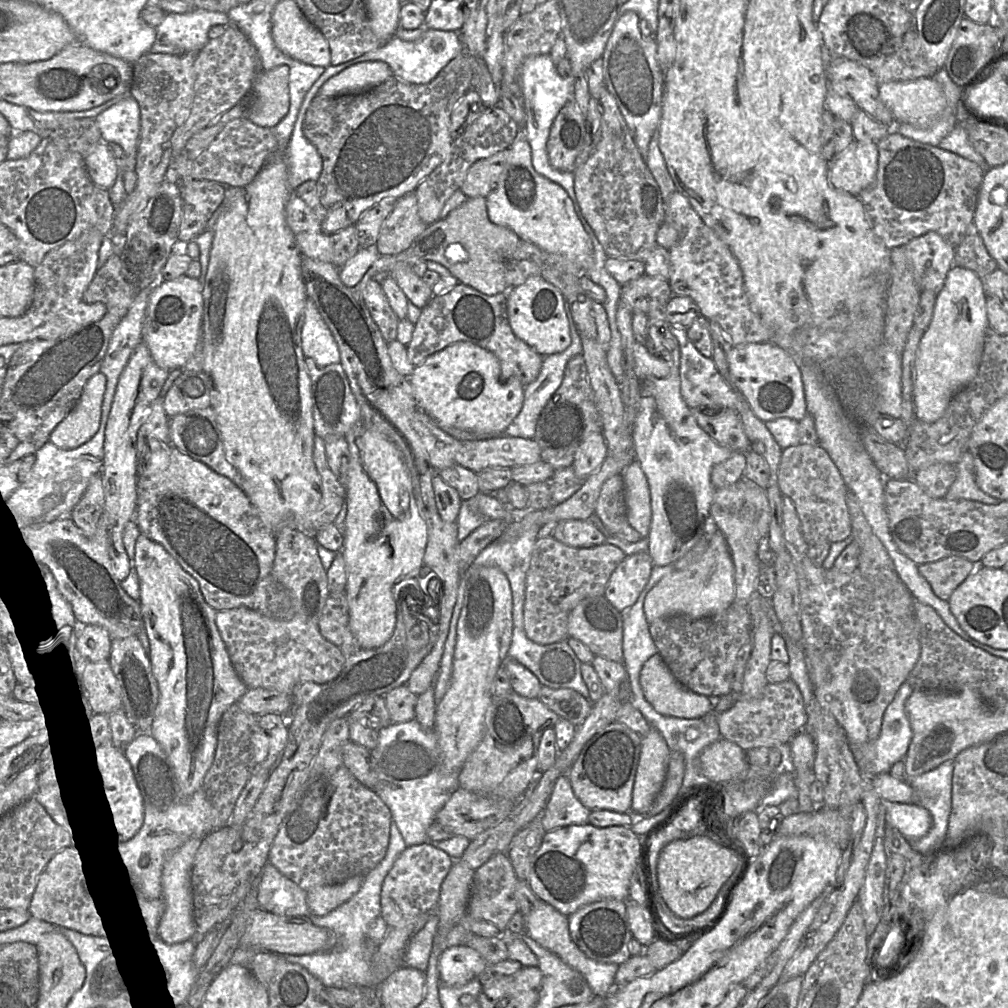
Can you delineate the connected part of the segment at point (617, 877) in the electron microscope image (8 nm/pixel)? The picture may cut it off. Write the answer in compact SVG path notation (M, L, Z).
M590 823L559 827L545 833L542 844L535 853L528 877L533 893L569 916L579 908L604 899L629 899L629 886L633 872L638 866L640 837L628 826L596 827Z

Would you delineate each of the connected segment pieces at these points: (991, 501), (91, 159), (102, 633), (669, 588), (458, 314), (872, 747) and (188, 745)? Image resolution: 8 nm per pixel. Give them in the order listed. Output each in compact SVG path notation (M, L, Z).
M966 451L956 464L957 477L945 495L947 500L972 500L988 505L997 505L1001 501L983 492L975 478L974 458Z
M108 143L94 146L84 158L88 175L99 188L109 191L118 174L116 159Z
M77 621L75 641L81 659L82 657L109 659L112 639L105 628Z
M721 531L708 540L702 556L688 567L661 578L644 601L644 613L649 624L656 619L680 614L690 618L707 618L724 611L735 599L736 584L731 553Z
M461 282L448 292L433 296L422 308L407 345L409 361L417 367L430 355L449 345L471 342L497 357L502 380L517 378L525 386L530 384L540 373L543 357L513 332L508 320L507 296L505 293L487 295Z
M905 681L886 708L879 737L862 747L864 758L874 764L875 774L888 773L898 761L903 761L912 739L912 729L905 712L905 703L913 693Z
M140 534L136 539L135 557L132 562L132 566L135 569L139 579L140 598L138 601L141 607L144 628L146 629L146 634L149 641L148 657L159 691L158 702L155 707L154 718L150 726L149 733L165 752L169 765L180 786L180 789L182 790L182 793L192 794L194 791L202 787L203 778L208 768L212 764L217 743L217 726L223 712L230 705L236 703L239 698L248 690L248 688L241 681L231 664L227 649L216 626L215 618L217 611L210 607L205 601L198 582L191 575L189 575L160 544L150 540L143 534Z

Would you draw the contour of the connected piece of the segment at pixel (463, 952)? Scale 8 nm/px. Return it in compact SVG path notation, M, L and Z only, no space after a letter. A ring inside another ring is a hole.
M455 945L447 948L439 958L440 981L452 987L465 985L477 979L488 963L473 948Z

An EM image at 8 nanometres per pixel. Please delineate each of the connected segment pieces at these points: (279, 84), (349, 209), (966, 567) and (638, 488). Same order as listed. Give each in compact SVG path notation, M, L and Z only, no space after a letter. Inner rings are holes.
M277 66L261 72L248 98L246 118L263 127L275 127L289 109L289 68Z
M461 51L427 84L406 83L395 76L360 93L324 97L317 95L307 110L304 135L318 150L322 161L320 199L327 211L324 233L334 235L356 225L361 216L384 199L396 199L413 192L449 155L455 141L450 132L451 113L459 100L472 89L470 54Z
M959 556L918 565L919 573L940 599L948 601L953 591L976 569L975 564Z
M638 461L629 464L622 473L629 524L643 538L647 537L652 519L650 489Z

